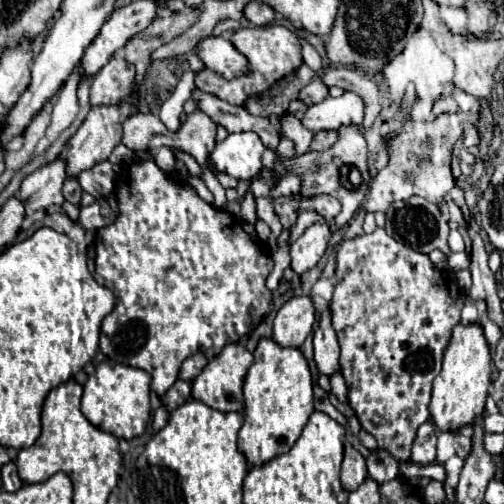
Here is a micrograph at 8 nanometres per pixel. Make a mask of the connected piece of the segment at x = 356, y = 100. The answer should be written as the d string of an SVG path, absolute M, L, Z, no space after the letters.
M344 91L340 97L326 97L310 105L302 117L302 125L310 131L340 129L342 125L360 125L364 117L364 101L354 91Z

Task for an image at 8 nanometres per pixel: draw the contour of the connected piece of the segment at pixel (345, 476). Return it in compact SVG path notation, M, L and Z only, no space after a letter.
M350 442L344 443L344 456L342 461L342 487L346 491L356 491L368 477L366 461L358 449L354 449Z

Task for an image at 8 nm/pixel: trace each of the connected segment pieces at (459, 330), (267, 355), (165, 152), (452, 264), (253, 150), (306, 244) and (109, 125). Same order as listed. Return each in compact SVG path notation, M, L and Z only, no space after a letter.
M458 325L452 331L452 339L444 351L442 371L434 379L430 401L430 423L442 433L456 433L466 425L472 425L476 417L484 413L488 387L492 383L492 355L484 339L480 325Z
M260 339L256 351L254 351L254 365L248 369L248 375L244 379L244 425L238 433L238 449L246 457L250 467L264 465L272 461L276 455L288 453L292 445L298 441L304 425L308 423L308 417L314 413L312 405L312 375L308 369L306 359L302 357L300 349L294 347L280 347L272 339Z
M168 147L158 149L154 161L156 161L156 165L158 165L162 171L166 171L166 173L172 173L172 171L174 171L174 161L176 161L176 157L174 157L172 149L168 149Z
M460 251L460 253L452 253L448 257L448 267L452 271L460 271L460 269L468 269L470 267L470 257L466 251Z
M232 133L222 143L216 143L216 149L212 151L212 165L218 173L228 173L238 181L250 181L262 169L262 151L264 145L256 133Z
M312 225L312 227L308 227L298 237L298 241L290 247L294 273L302 275L304 271L312 269L318 263L318 259L324 255L328 239L330 239L328 225Z
M134 97L128 99L122 105L116 107L94 107L90 109L86 121L78 127L78 131L70 137L66 151L64 151L64 161L66 161L66 177L76 179L80 171L92 169L96 163L106 161L112 153L112 149L120 143L122 139L122 123L128 119L128 107L134 103Z

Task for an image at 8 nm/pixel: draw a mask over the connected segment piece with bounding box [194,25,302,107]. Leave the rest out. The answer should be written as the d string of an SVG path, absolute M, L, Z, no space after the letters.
M262 25L262 27L244 27L232 33L230 37L232 45L248 59L248 69L242 75L236 75L234 79L224 79L220 73L212 71L212 69L202 69L196 73L196 87L200 87L202 91L216 95L222 101L228 101L232 105L244 105L248 97L252 95L260 95L266 93L276 81L280 81L282 77L286 77L288 73L296 71L296 67L302 65L302 51L300 51L300 41L298 37L282 27L282 25Z

